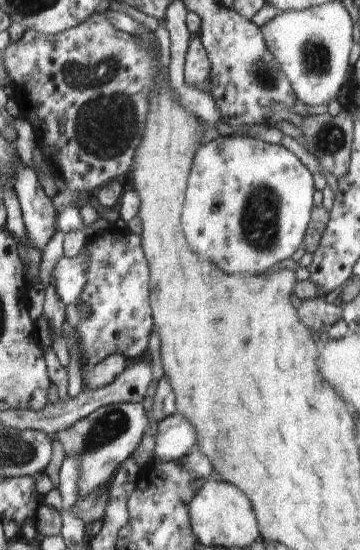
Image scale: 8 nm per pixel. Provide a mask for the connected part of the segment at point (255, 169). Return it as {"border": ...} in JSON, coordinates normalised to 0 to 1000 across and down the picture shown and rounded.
{"border":[[[608,247],[586,255],[581,262],[556,265],[542,276],[533,309],[519,331],[514,367],[500,395],[506,422],[511,424],[519,447],[575,476],[597,480],[608,491],[631,498],[703,498],[731,500],[756,495],[761,484],[811,469],[819,458],[839,447],[853,415],[864,400],[864,382],[872,378],[869,358],[875,353],[872,327],[864,313],[836,296],[836,291],[789,269],[783,264],[744,262],[708,249],[678,247]]]}

